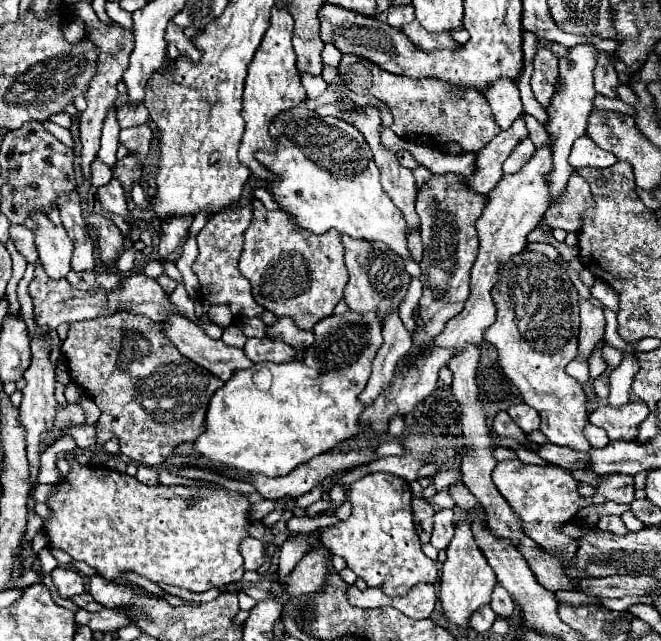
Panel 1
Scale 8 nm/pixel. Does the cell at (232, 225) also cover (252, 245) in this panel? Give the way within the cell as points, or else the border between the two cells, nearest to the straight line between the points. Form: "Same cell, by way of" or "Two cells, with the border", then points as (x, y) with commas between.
Two cells, with the border (254, 199), (252, 205), (253, 217), (244, 233), (238, 267), (239, 272), (250, 282), (255, 302), (260, 304), (264, 311)

